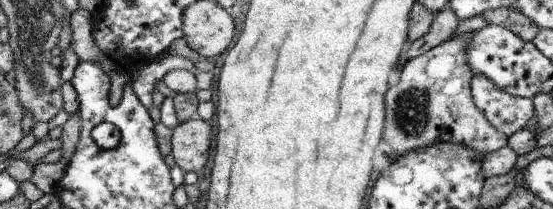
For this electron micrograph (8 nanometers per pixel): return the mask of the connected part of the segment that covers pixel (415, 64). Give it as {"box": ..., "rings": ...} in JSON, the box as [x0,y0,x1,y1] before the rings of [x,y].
{"box":[383,33,506,162],"rings":[[[473,33],[455,35],[421,56],[408,60],[402,67],[398,85],[388,89],[383,139],[393,147],[391,153],[386,154],[391,162],[399,155],[424,149],[436,142],[464,144],[482,157],[505,146],[506,135],[484,117],[472,99],[473,71],[465,52]]]}

